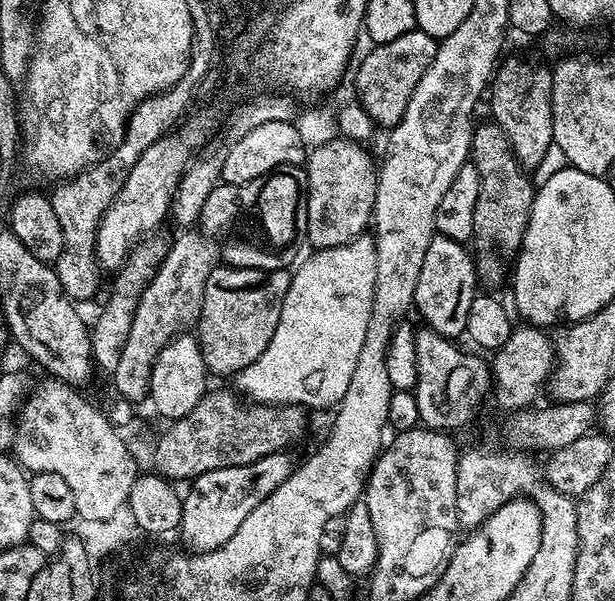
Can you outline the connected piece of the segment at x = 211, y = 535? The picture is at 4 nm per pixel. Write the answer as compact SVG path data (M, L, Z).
M288 452L272 453L263 459L253 461L250 465L235 467L219 467L215 471L207 471L194 477L188 486L189 494L183 497L185 510L181 516L179 538L186 550L191 553L215 551L239 531L243 519L289 478L295 468L295 461L289 458Z

